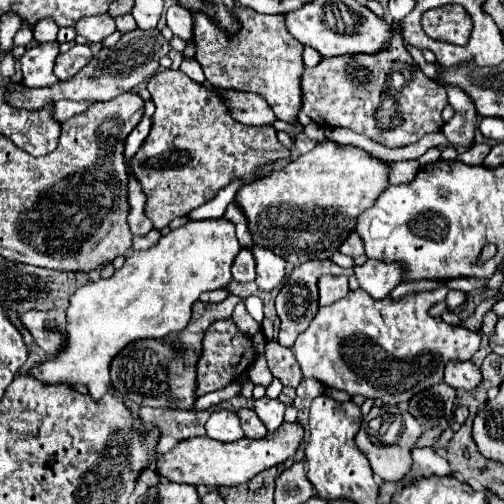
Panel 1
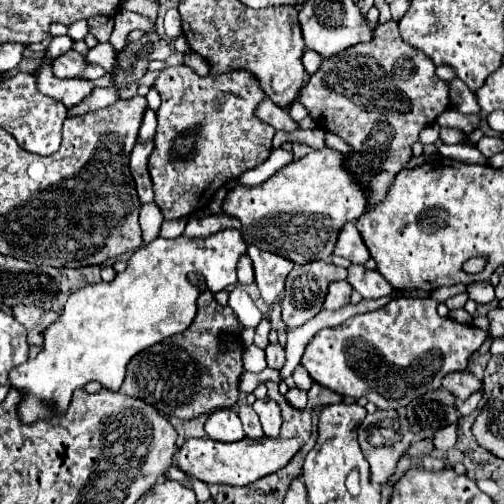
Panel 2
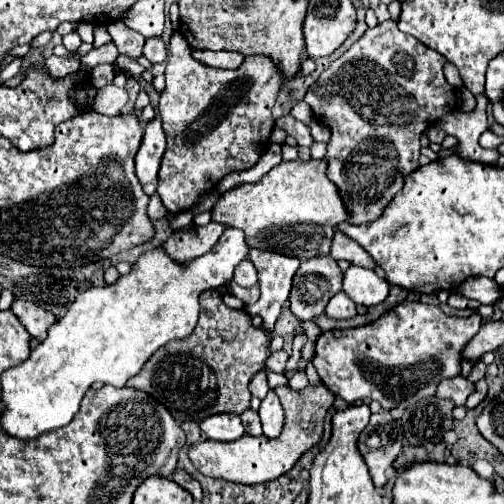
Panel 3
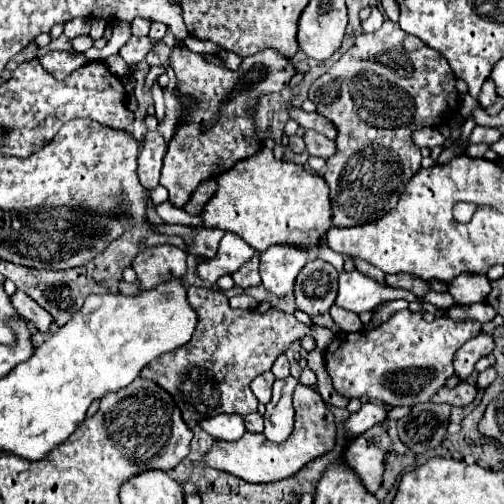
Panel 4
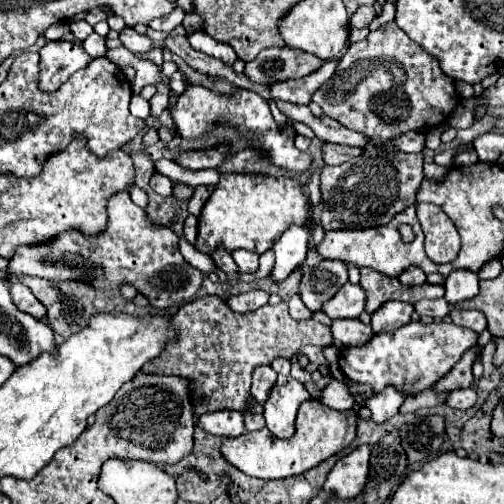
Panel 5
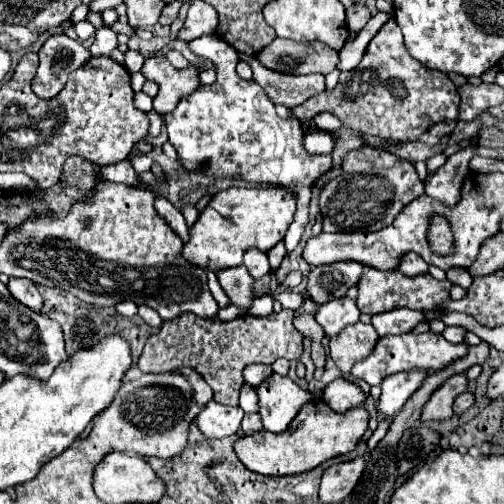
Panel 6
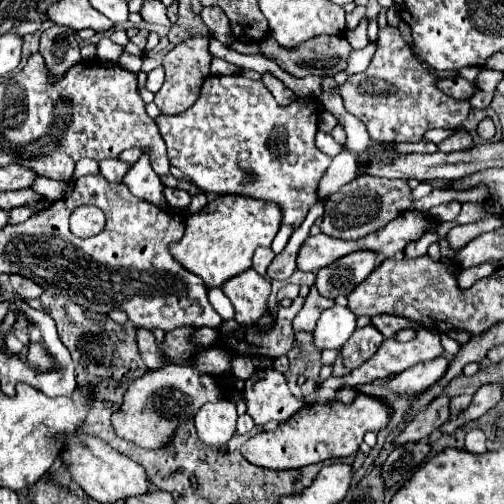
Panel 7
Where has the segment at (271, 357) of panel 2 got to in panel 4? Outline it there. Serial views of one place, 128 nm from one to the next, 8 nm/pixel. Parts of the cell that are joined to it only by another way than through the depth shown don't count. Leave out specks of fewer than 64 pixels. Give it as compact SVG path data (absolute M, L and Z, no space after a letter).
M278 356L274 366L272 366L272 372L276 378L286 378L290 376L290 364L288 364L288 358L286 356Z

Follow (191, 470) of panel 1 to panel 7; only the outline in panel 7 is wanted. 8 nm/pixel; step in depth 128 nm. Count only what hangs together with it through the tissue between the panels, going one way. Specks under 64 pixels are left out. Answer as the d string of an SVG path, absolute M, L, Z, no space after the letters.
M358 392L356 398L350 404L342 404L340 400L328 402L328 404L308 404L304 406L300 412L296 412L294 416L288 418L288 422L282 422L276 430L272 432L258 432L256 436L252 436L248 442L242 444L242 456L262 468L272 468L272 470L286 470L286 468L302 468L306 464L316 464L328 458L342 458L342 456L350 456L358 452L358 446L364 442L364 434L366 432L380 432L388 426L392 418L392 408L382 400L382 398L374 398L368 394Z

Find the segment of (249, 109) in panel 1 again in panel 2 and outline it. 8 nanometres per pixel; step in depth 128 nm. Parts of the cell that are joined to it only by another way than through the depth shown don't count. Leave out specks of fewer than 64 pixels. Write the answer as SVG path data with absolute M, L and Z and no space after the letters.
M264 100L264 104L260 104L260 108L256 110L256 116L260 116L260 120L268 122L270 126L274 126L276 130L282 132L296 132L300 126L298 122L294 122L288 114L286 108L280 108L278 104L274 104L272 100Z

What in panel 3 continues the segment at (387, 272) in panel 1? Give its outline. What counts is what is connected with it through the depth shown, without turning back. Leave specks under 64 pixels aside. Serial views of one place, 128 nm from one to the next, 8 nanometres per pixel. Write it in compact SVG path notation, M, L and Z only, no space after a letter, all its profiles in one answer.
M350 266L344 274L342 292L354 302L362 306L376 306L386 300L390 284L376 276L374 270L366 270L360 266Z

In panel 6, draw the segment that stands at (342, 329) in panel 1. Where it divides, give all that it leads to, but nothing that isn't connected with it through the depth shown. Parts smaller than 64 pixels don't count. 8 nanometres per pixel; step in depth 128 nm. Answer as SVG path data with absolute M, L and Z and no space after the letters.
M412 332L400 334L400 336L384 336L384 338L378 340L374 352L352 368L352 376L368 382L370 386L378 386L388 374L394 374L394 372L400 372L400 370L426 368L426 370L436 372L436 370L448 366L458 356L464 356L466 348L468 346L464 342L454 346L454 344L446 342L442 334L432 334L432 332L424 332L424 334L418 334L418 336L412 334Z

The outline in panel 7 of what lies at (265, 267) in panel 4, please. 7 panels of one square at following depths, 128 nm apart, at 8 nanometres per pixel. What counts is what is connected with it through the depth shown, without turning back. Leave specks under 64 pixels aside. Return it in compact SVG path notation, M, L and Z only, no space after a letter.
M234 74L208 76L200 88L198 100L186 112L178 116L160 114L156 118L156 124L160 128L160 136L166 142L170 166L180 168L202 192L238 194L276 202L282 210L282 222L300 226L308 210L316 204L316 190L330 162L330 158L316 148L318 116L320 104L316 98L306 98L306 102L294 100L288 106L280 106L262 82L248 80L242 74Z

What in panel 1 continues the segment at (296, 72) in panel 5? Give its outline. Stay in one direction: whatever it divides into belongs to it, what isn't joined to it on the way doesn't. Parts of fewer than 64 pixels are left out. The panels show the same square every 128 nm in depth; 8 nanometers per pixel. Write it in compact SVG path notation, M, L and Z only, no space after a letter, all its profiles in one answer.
M162 70L154 74L148 80L148 90L156 104L156 112L152 116L152 130L146 142L132 158L132 168L148 196L144 212L152 220L156 230L166 228L174 218L186 216L194 208L212 200L220 188L230 184L230 180L252 180L260 164L290 158L290 150L278 144L276 130L272 126L246 126L236 122L226 100L214 88L206 88L204 84L194 82L180 70Z

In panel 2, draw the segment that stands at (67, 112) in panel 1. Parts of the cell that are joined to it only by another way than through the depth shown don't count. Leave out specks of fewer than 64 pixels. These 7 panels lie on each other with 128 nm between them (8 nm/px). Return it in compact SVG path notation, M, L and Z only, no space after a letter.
M94 88L94 92L82 104L78 104L78 108L68 108L68 116L108 108L118 98L120 98L120 90L116 90L116 88Z

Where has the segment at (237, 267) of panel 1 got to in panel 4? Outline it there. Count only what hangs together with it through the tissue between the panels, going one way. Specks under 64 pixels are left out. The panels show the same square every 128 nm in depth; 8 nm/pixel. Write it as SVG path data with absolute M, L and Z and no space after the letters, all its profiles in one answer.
M256 254L248 264L244 264L244 268L240 268L230 276L236 282L236 286L242 286L242 288L260 286L260 256Z

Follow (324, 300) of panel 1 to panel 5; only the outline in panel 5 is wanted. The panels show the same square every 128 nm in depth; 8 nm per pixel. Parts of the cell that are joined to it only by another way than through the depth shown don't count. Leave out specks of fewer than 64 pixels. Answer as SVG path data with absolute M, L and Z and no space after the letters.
M354 318L354 320L334 320L332 336L334 336L334 348L338 352L342 352L344 348L366 344L374 336L374 332L370 326L362 324L358 318Z

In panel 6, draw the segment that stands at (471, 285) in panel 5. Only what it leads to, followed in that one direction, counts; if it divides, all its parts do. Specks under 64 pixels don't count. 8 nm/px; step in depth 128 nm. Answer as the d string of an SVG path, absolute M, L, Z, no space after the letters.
M450 268L448 272L446 272L446 278L452 282L452 284L458 284L458 286L462 286L462 288L470 288L470 284L472 284L472 276L468 274L468 270L466 268Z

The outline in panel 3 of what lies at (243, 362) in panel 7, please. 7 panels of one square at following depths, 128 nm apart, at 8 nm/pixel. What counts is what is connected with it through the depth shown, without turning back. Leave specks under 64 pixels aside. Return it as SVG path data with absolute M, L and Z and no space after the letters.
M262 370L262 372L258 372L258 374L252 378L252 382L250 382L250 392L252 392L252 396L264 400L266 394L268 394L268 390L270 390L270 388L268 388L268 376L266 376L266 372Z

